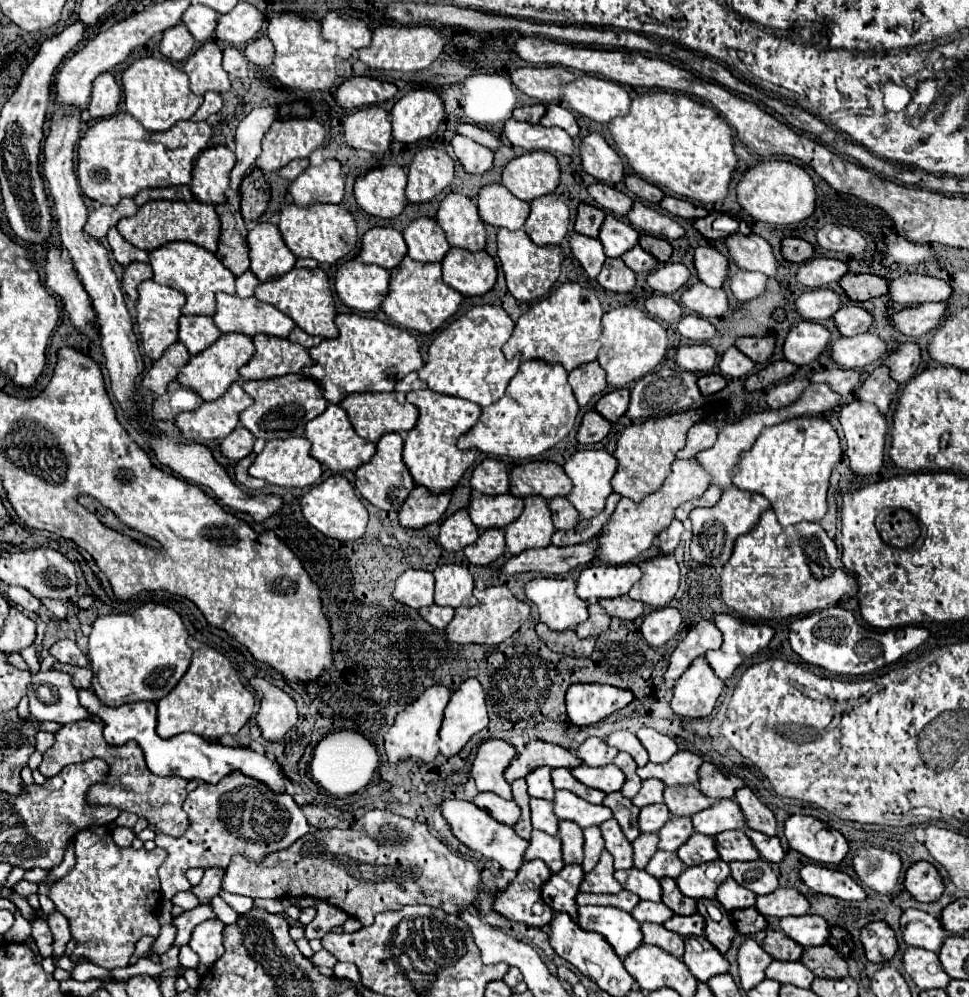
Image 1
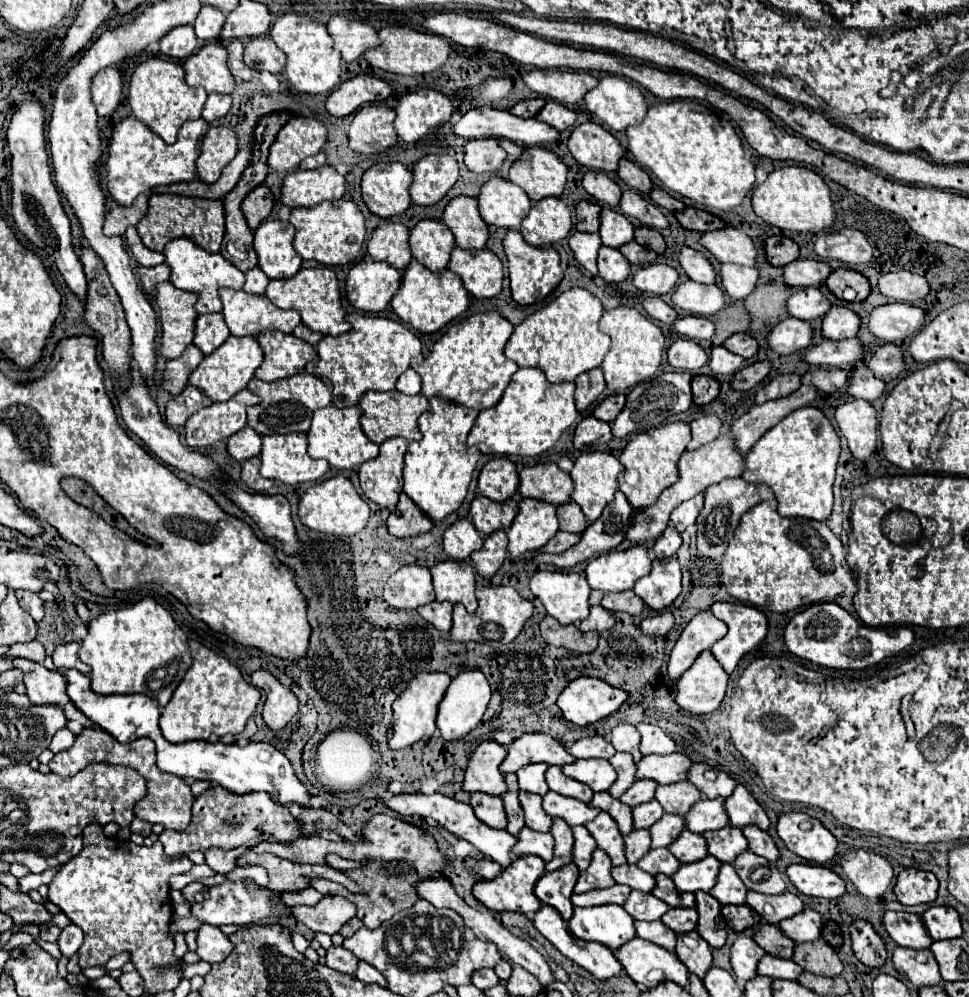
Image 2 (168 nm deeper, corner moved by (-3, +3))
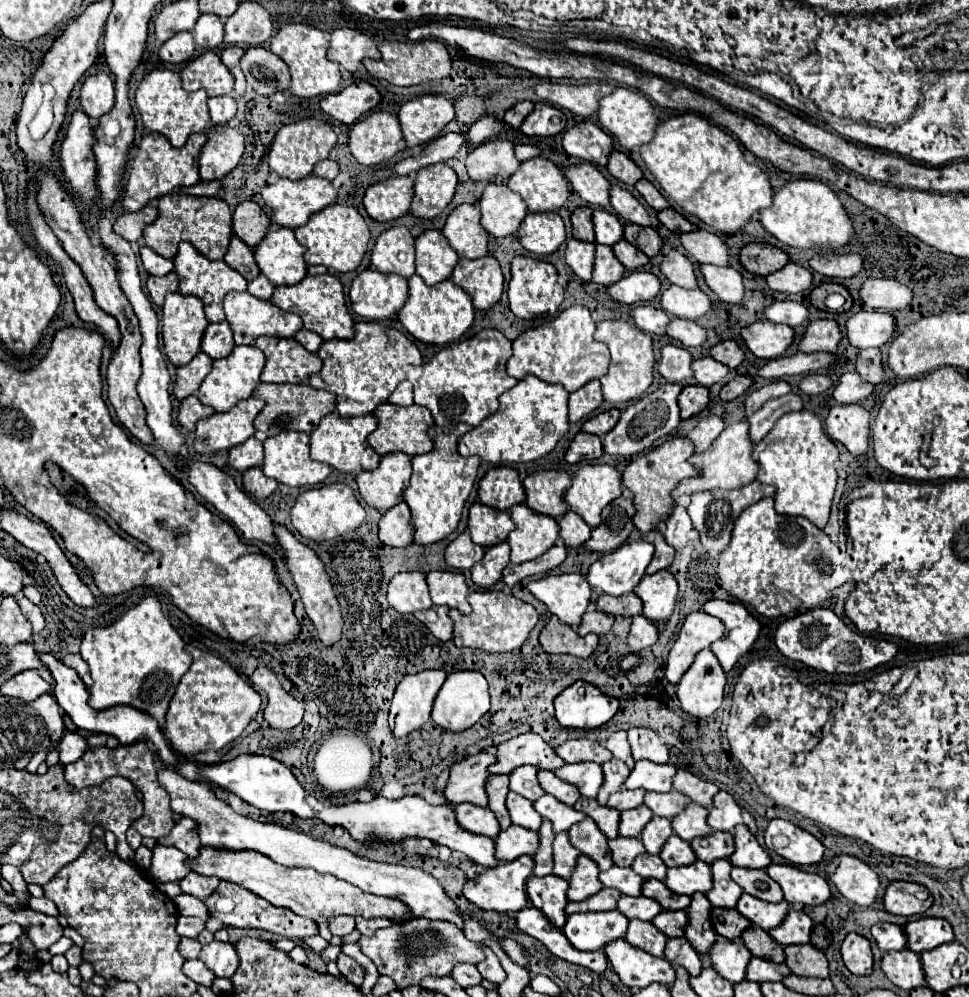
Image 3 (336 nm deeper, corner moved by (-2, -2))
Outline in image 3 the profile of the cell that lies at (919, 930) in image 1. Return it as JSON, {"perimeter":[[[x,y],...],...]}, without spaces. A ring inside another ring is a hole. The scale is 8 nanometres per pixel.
{"perimeter":[[[877,923],[871,927],[871,935],[875,937],[879,949],[901,951],[907,947],[907,935],[901,929],[903,927],[895,925],[895,923]]]}

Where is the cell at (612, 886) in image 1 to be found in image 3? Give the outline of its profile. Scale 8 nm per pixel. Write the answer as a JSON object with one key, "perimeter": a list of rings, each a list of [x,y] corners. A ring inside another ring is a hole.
{"perimeter":[[[581,855],[577,859],[577,867],[573,871],[573,877],[569,881],[569,891],[567,897],[571,901],[581,901],[585,897],[591,897],[603,889],[599,881],[599,867],[591,857]]]}

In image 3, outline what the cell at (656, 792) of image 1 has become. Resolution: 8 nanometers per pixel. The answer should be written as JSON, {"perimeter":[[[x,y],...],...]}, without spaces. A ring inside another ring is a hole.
{"perimeter":[[[621,789],[617,793],[613,793],[613,797],[609,797],[607,805],[617,809],[617,811],[625,811],[625,809],[633,809],[633,807],[639,807],[645,799],[645,789],[635,789],[635,791],[629,791],[629,789]]]}

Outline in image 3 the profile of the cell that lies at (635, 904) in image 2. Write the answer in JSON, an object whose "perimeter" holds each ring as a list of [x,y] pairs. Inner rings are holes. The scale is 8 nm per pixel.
{"perimeter":[[[621,895],[619,903],[617,903],[617,911],[621,911],[625,917],[629,919],[641,919],[641,921],[653,921],[653,917],[657,917],[663,909],[657,901],[647,899],[643,895],[639,897],[629,897],[629,895]]]}

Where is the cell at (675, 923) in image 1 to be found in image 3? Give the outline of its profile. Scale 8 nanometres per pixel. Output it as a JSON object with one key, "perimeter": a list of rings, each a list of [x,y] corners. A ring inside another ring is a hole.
{"perimeter":[[[661,911],[653,919],[653,925],[667,937],[683,937],[687,923],[689,923],[689,917],[685,911]]]}

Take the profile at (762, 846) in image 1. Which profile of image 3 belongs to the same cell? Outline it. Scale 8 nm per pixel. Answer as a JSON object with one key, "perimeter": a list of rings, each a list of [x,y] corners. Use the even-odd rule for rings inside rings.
{"perimeter":[[[745,823],[737,825],[733,835],[735,835],[735,853],[729,857],[733,865],[749,869],[767,869],[771,865],[769,853],[757,843],[755,835],[749,831]]]}

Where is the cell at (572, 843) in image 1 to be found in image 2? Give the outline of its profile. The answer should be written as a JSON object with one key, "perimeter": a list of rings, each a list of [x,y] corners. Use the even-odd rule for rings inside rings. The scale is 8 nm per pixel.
{"perimeter":[[[554,820],[550,834],[554,836],[554,858],[546,862],[546,870],[558,870],[572,862],[572,828],[564,820]]]}

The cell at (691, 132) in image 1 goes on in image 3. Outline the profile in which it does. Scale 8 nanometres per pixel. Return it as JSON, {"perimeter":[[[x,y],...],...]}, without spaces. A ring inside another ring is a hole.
{"perimeter":[[[697,113],[661,121],[653,139],[641,145],[641,157],[665,195],[685,213],[695,215],[721,233],[735,233],[753,213],[769,207],[773,201],[767,175],[757,165],[745,161],[741,147],[729,133]]]}

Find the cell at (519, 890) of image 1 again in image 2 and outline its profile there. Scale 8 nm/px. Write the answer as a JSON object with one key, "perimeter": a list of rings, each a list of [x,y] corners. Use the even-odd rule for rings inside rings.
{"perimeter":[[[522,856],[514,860],[508,868],[504,868],[496,878],[492,880],[480,880],[474,884],[472,894],[478,902],[482,902],[490,910],[512,910],[512,912],[522,912],[526,916],[532,916],[540,908],[540,900],[534,894],[536,880],[544,874],[544,860],[538,856]]]}

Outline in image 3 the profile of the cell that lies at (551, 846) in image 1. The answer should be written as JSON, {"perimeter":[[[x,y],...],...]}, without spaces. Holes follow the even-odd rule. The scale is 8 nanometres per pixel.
{"perimeter":[[[511,825],[507,831],[499,833],[499,837],[495,839],[495,845],[497,845],[497,859],[505,863],[521,855],[533,857],[539,849],[539,837],[535,831]]]}

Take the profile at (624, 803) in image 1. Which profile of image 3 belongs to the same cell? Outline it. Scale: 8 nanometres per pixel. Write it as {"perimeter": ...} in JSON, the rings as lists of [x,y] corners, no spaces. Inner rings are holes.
{"perimeter":[[[581,797],[581,801],[577,801],[575,809],[583,811],[585,815],[589,815],[599,827],[601,831],[609,837],[609,839],[615,839],[619,835],[619,811],[617,809],[609,809],[609,807],[601,807],[595,799],[585,799]]]}

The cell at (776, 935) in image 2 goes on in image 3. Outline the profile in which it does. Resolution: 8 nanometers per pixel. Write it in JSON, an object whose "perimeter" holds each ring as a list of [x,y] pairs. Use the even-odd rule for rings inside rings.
{"perimeter":[[[749,927],[743,935],[741,935],[743,943],[747,945],[747,949],[755,955],[755,957],[763,957],[769,959],[773,963],[783,963],[785,961],[785,953],[783,947],[761,927]]]}

